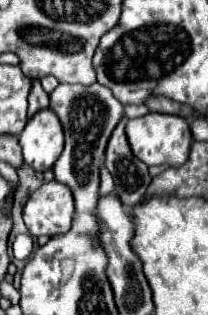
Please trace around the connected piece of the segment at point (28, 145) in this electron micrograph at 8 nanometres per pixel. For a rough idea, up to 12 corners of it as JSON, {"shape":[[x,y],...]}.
{"shape":[[44,109],[20,133],[24,163],[52,169],[64,149],[58,117]]}

